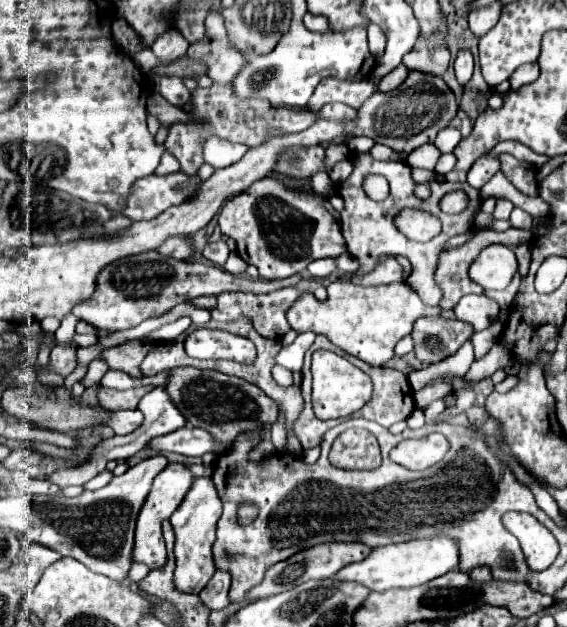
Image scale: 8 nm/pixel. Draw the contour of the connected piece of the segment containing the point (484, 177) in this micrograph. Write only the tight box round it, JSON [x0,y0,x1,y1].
[467,156,499,188]

